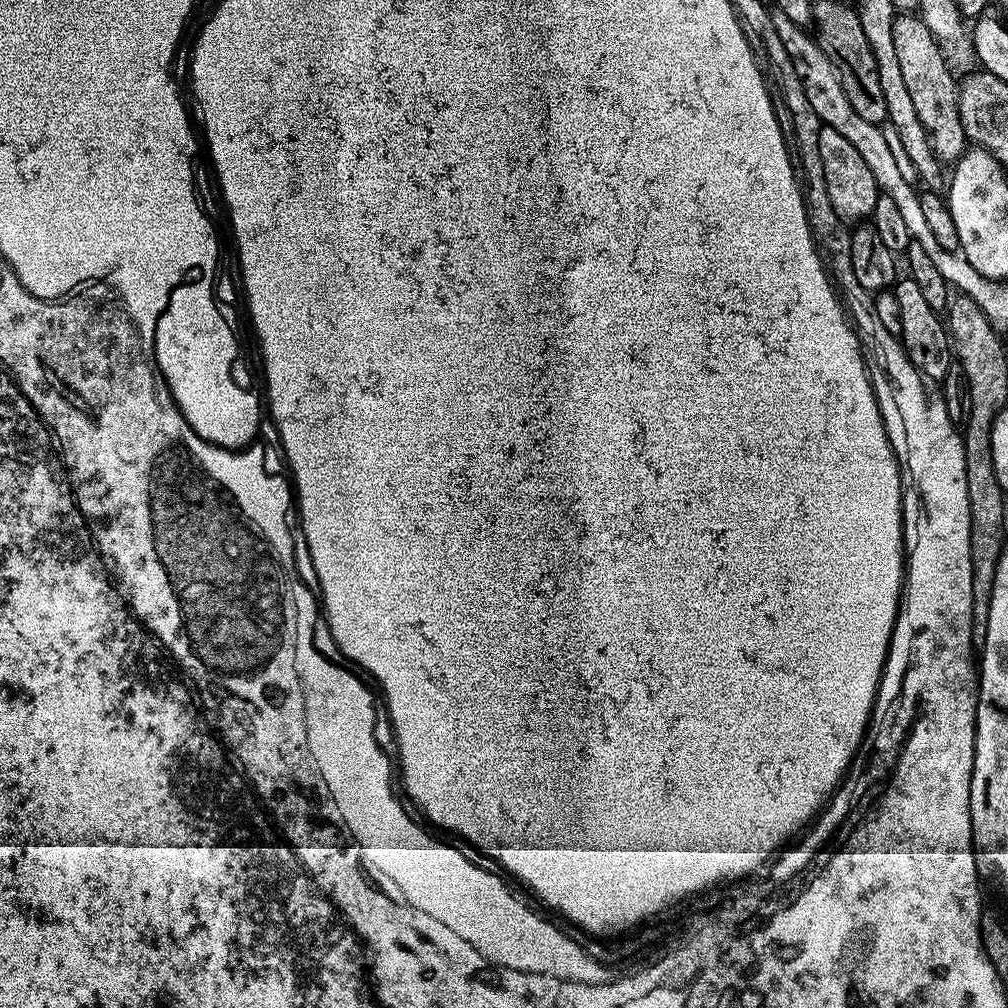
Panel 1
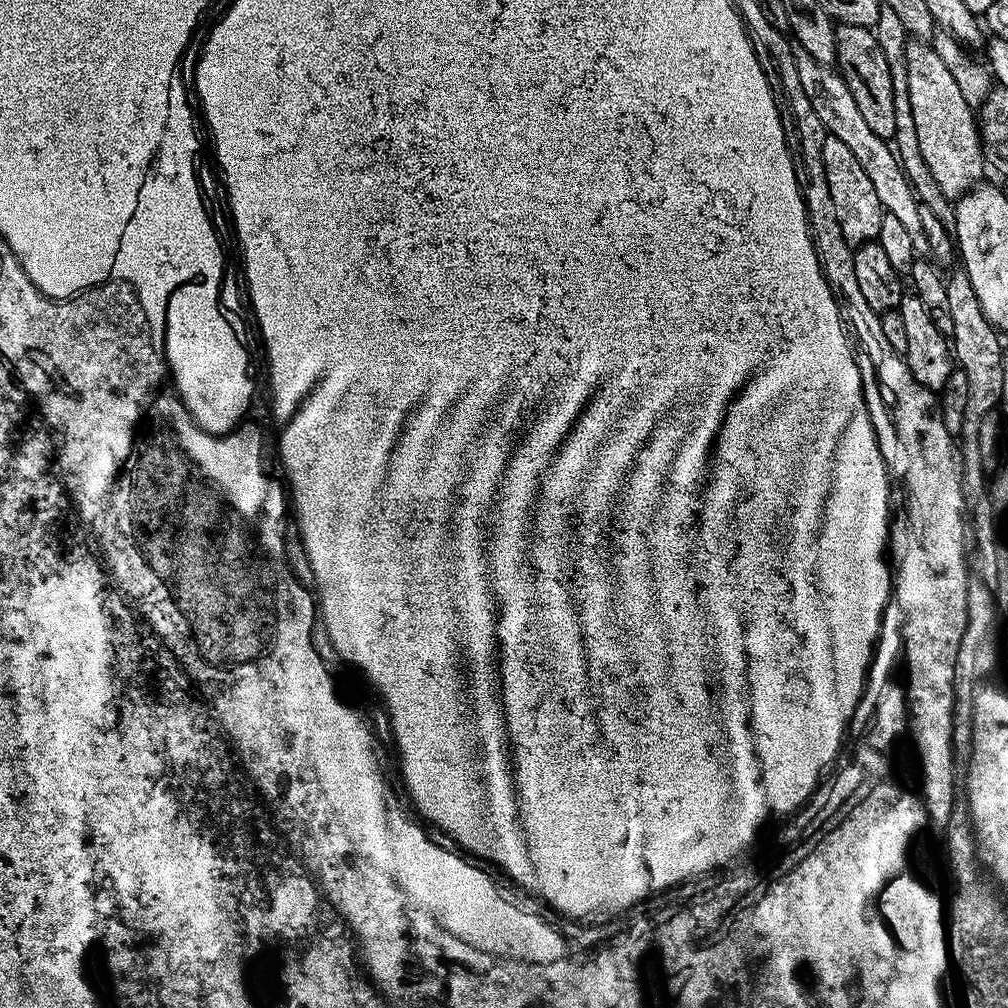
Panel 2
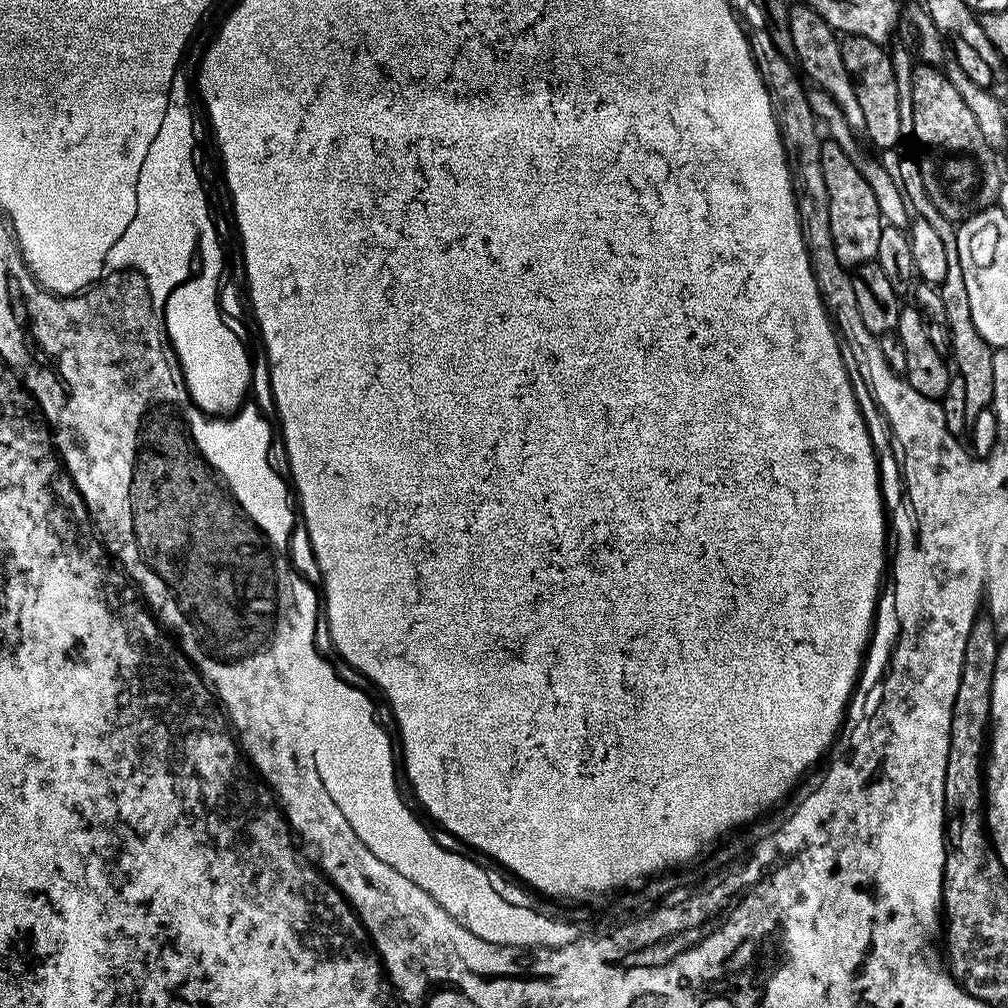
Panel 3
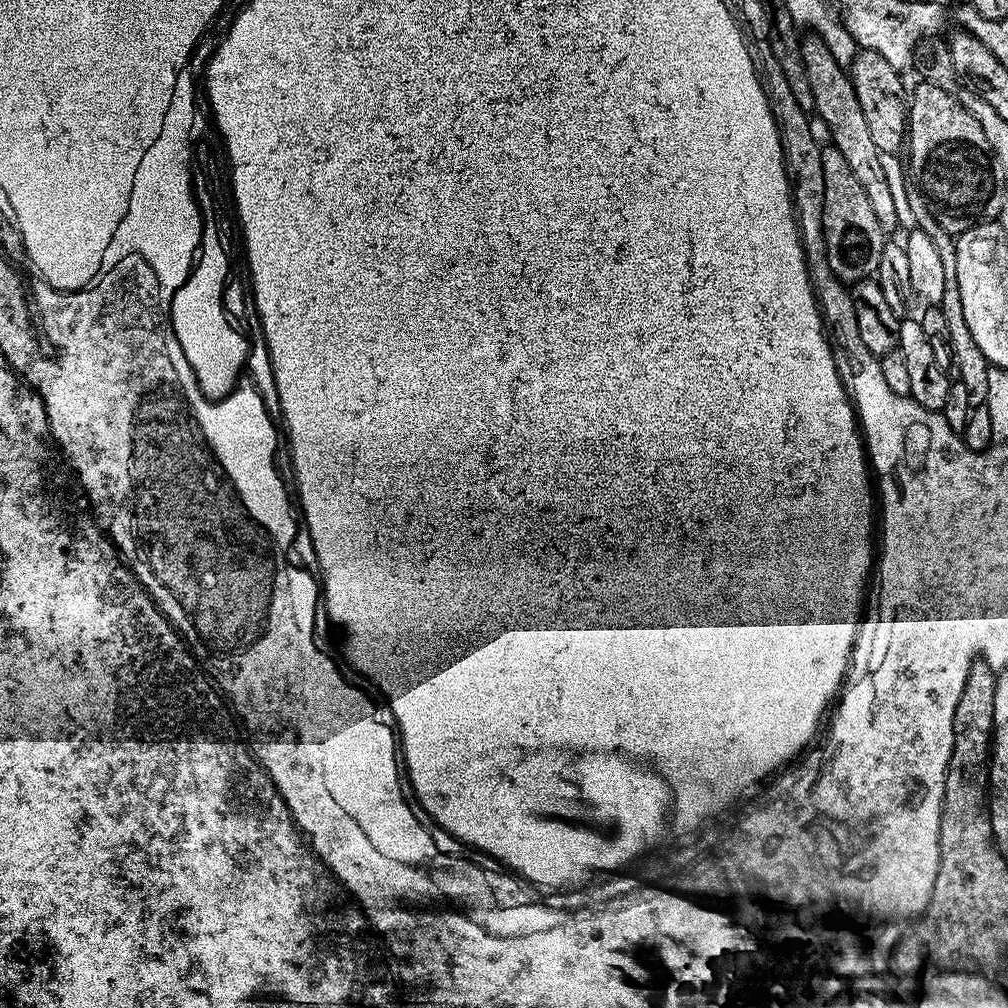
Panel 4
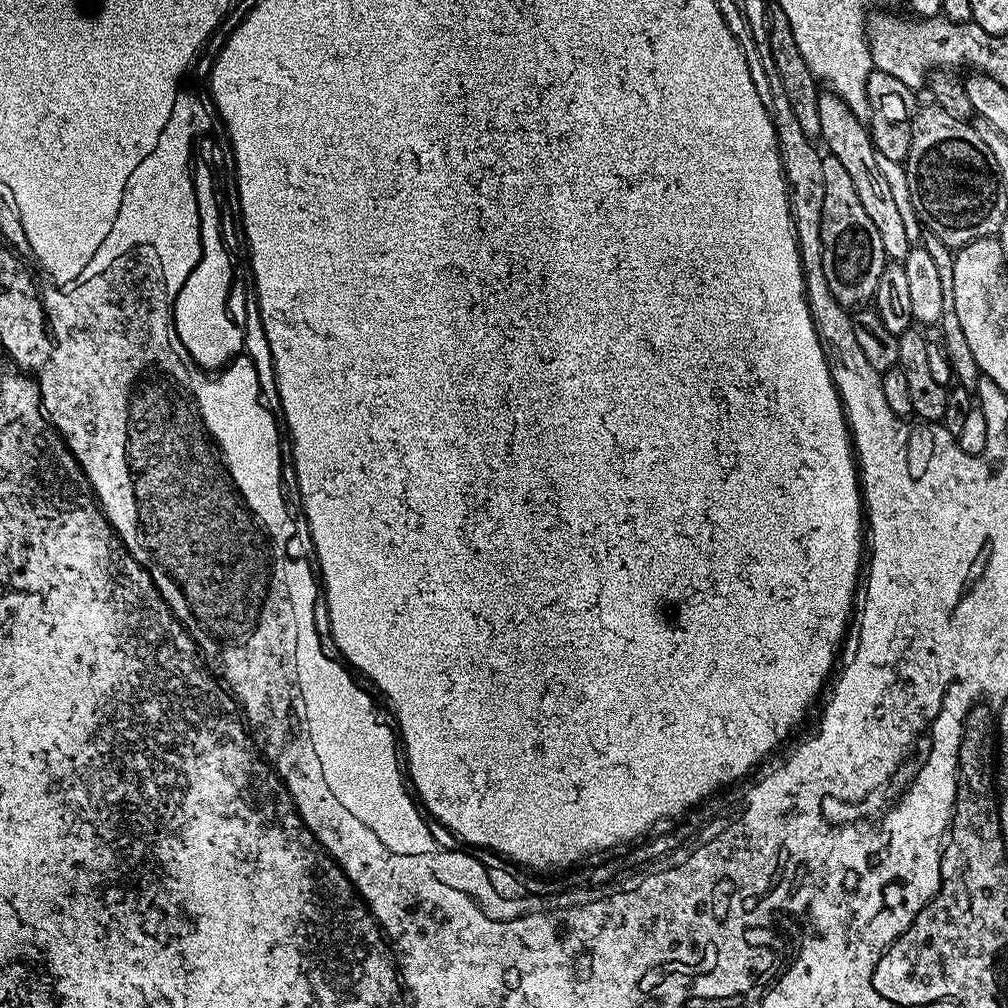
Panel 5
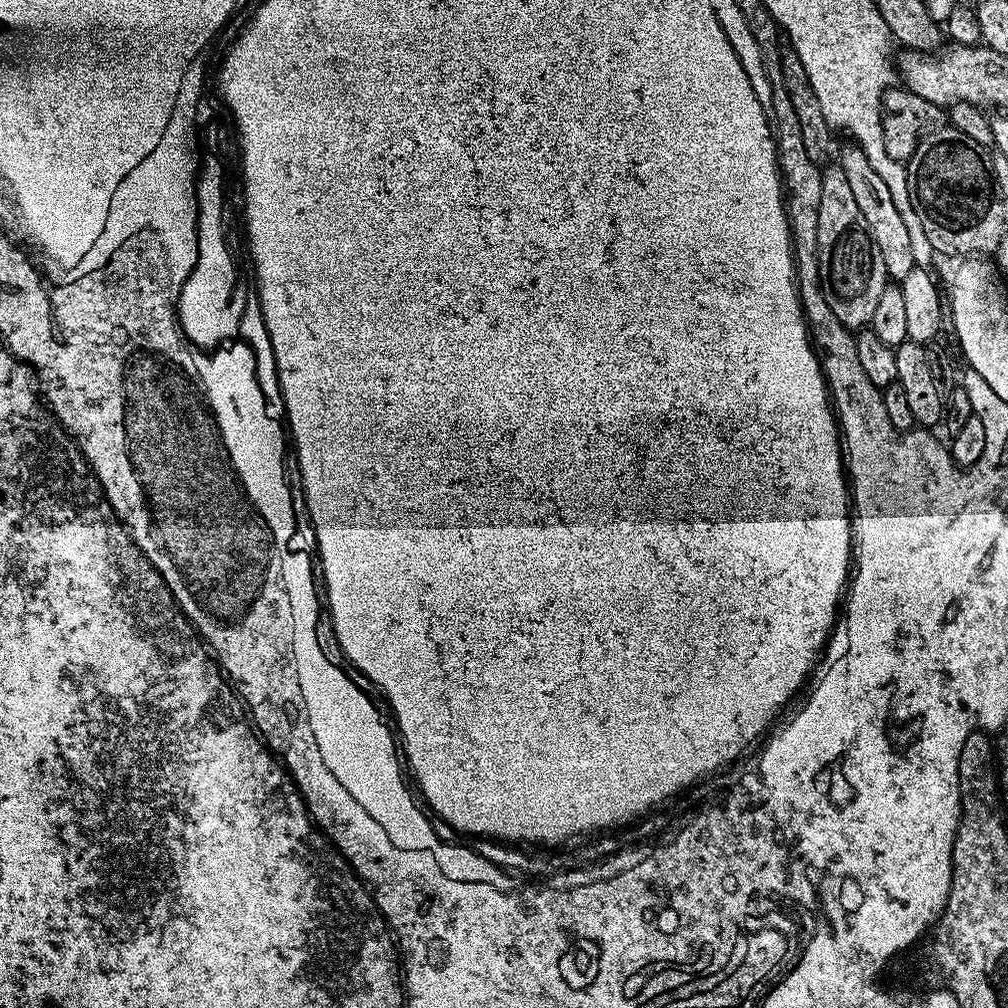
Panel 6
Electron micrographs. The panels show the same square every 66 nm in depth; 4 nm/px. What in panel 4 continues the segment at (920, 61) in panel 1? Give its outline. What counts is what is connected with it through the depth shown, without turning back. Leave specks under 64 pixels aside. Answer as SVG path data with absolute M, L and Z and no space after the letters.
M925 82L918 83L916 89L911 89L910 103L908 106L908 131L906 133L906 153L908 152L908 160L906 156L906 168L910 173L910 180L919 192L928 201L928 206L935 213L937 222L951 235L953 238L961 236L966 230L970 230L976 224L992 222L997 219L1002 210L1002 198L1006 195L1006 178L1002 174L1002 166L998 166L998 158L994 158L994 150L990 150L990 142L986 142L986 134L982 134L982 126L978 126L978 122L974 118L974 114L970 114L964 109L964 105L960 103L955 95L940 90L938 86L927 84Z

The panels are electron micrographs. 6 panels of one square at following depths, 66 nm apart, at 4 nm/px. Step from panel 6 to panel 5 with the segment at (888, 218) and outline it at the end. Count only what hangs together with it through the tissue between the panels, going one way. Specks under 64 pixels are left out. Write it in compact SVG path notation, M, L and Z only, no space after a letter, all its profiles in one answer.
M830 90L819 95L818 113L820 117L820 137L823 147L850 174L854 181L854 190L858 190L858 198L866 209L866 215L874 227L878 229L878 238L882 238L884 255L889 261L903 262L908 257L910 241L906 238L906 226L902 222L902 214L894 202L894 194L890 194L890 182L886 182L886 174L878 170L880 157L876 155L876 148L872 144L871 131L866 127L865 121L857 118L853 111L846 106L839 96Z

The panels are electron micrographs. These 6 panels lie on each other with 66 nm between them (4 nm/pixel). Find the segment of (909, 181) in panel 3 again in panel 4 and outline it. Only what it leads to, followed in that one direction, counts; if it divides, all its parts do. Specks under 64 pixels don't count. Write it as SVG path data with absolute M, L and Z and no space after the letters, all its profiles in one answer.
M910 186L907 190L907 201L910 205L910 210L914 213L915 222L918 228L926 231L938 249L938 255L941 257L942 267L945 270L945 293L942 294L942 302L938 305L939 311L942 311L942 316L946 324L952 354L958 368L960 376L959 383L964 385L966 389L966 398L969 409L983 406L987 403L989 392L989 363L978 348L978 344L974 342L974 338L970 335L970 330L966 327L966 320L963 317L962 298L958 289L957 280L957 252L955 239L949 235L942 225L937 222L935 213L928 206L928 201L919 192L919 189Z

